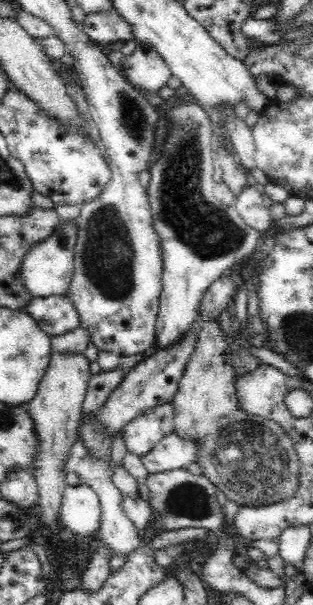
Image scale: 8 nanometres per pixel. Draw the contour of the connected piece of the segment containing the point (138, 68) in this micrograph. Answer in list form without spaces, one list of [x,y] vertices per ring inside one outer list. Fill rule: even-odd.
[[[138,41],[137,45],[138,49],[124,58],[125,71],[133,85],[158,92],[166,86],[171,71],[152,44]]]

